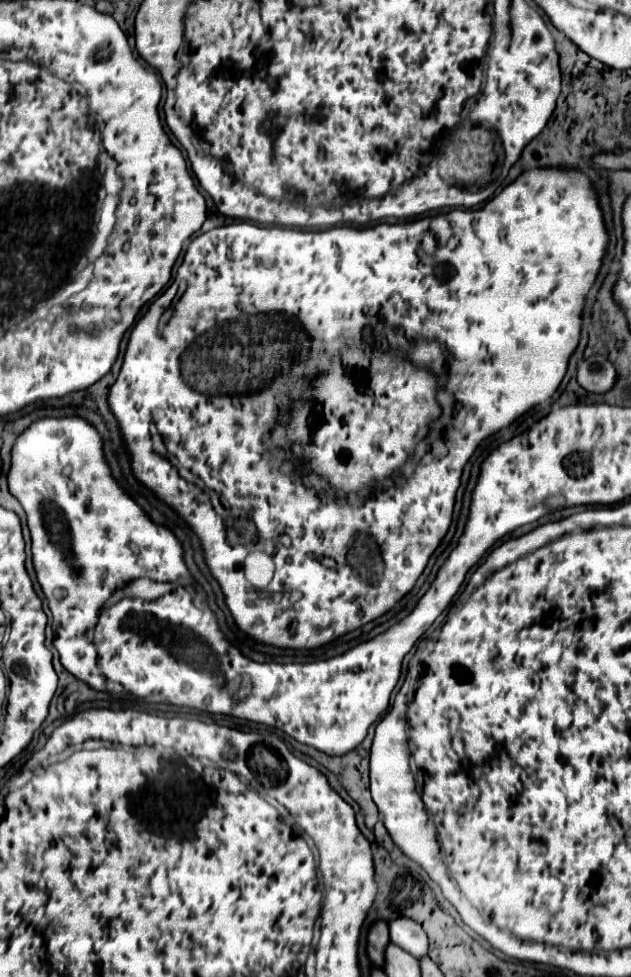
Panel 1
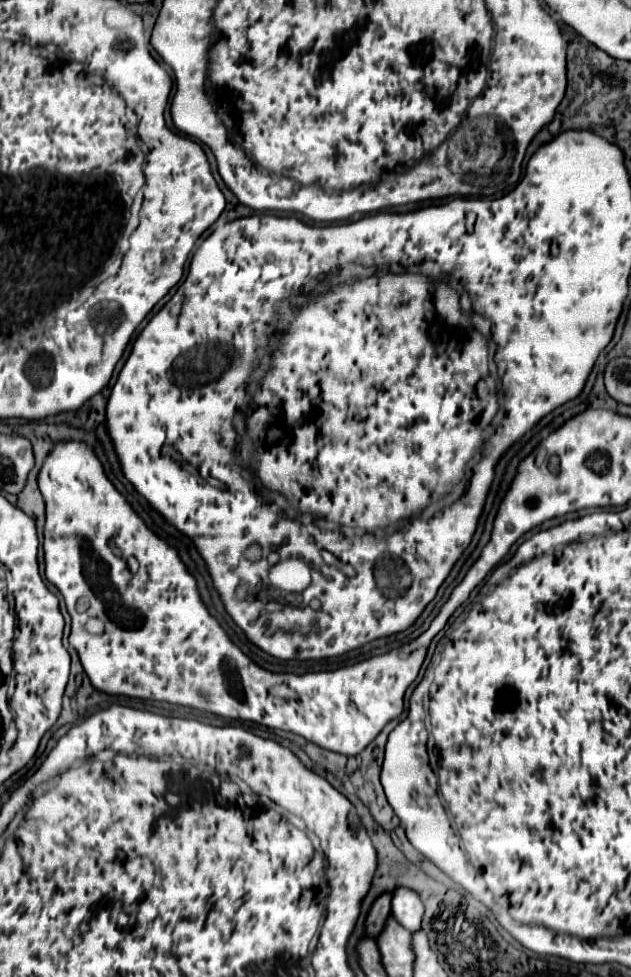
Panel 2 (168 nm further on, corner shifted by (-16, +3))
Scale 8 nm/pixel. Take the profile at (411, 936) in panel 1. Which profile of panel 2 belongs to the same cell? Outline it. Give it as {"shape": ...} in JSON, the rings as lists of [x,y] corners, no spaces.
{"shape":[[[396,887],[392,893],[392,915],[396,915],[396,921],[408,931],[418,931],[424,915],[424,905],[420,903],[416,891],[408,887]]]}

